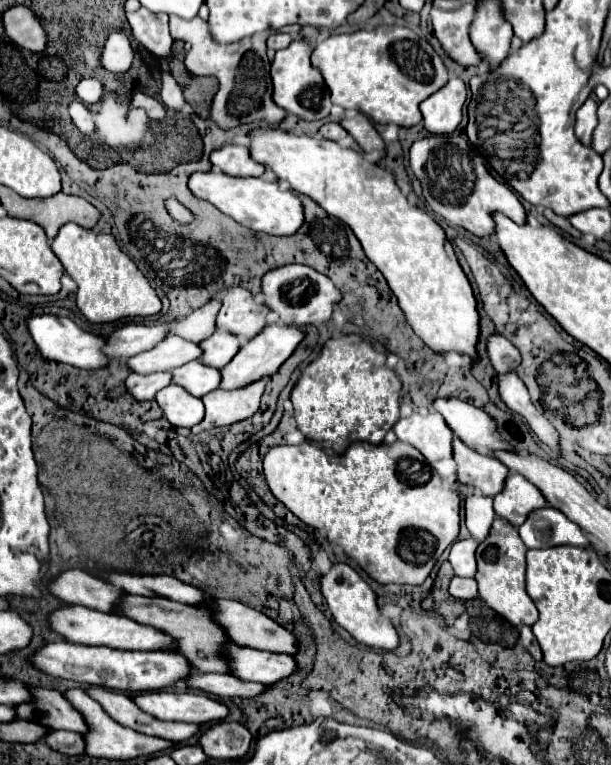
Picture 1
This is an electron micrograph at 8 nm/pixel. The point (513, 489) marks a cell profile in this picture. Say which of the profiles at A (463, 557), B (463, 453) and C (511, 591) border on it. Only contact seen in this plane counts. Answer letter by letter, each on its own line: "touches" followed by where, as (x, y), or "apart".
A: apart
B: touches (503, 486)
C: touches (507, 520)

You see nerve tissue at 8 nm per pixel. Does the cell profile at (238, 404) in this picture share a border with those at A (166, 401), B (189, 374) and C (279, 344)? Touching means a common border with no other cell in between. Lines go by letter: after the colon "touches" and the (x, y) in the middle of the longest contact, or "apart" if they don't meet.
A: touches (203, 414)
B: touches (209, 392)
C: touches (242, 387)

